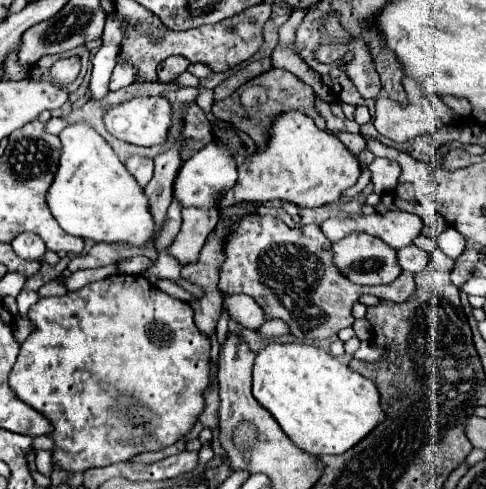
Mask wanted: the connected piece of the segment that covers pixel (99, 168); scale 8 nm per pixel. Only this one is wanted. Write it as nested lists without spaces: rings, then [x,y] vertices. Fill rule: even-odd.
[[[82,120],[68,124],[58,138],[62,144],[60,164],[46,192],[46,204],[62,230],[94,242],[122,240],[132,246],[144,246],[154,232],[148,202],[142,188],[118,160],[110,144]]]

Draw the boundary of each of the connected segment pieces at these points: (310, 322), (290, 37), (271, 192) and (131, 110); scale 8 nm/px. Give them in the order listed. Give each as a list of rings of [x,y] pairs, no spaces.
[[[250,214],[242,218],[234,228],[230,230],[230,236],[226,240],[226,260],[220,268],[220,282],[218,288],[222,292],[242,292],[250,294],[266,312],[266,318],[280,318],[290,326],[290,332],[298,338],[330,338],[338,334],[338,330],[352,326],[352,306],[358,302],[362,294],[378,296],[380,300],[390,302],[404,302],[414,292],[414,276],[412,272],[402,272],[392,284],[386,286],[356,286],[350,280],[344,280],[340,276],[340,270],[332,266],[332,244],[326,240],[318,224],[308,226],[296,226],[288,228],[282,220],[274,216],[258,216]]]
[[[296,8],[290,16],[290,20],[280,28],[280,34],[278,34],[278,46],[274,48],[274,52],[270,54],[270,60],[272,60],[272,66],[274,68],[284,68],[292,74],[296,74],[302,82],[306,82],[308,86],[314,88],[314,94],[320,96],[322,100],[326,102],[332,102],[336,96],[322,84],[320,76],[308,68],[308,64],[300,58],[300,54],[296,50],[292,50],[292,42],[294,42],[294,30],[296,26],[300,24],[300,20],[304,18],[306,11],[301,8]]]
[[[284,112],[274,120],[272,140],[252,158],[238,158],[238,182],[220,200],[220,208],[242,202],[256,200],[268,202],[274,198],[288,200],[304,208],[316,208],[322,204],[338,202],[344,198],[344,192],[352,188],[360,178],[360,164],[356,156],[328,130],[316,128],[316,124],[302,112]]]
[[[138,96],[120,106],[114,106],[104,116],[106,130],[116,138],[136,146],[160,146],[168,138],[172,126],[172,104],[164,96]]]

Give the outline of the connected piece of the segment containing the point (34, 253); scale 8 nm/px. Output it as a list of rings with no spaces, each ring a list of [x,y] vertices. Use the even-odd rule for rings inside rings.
[[[22,232],[20,236],[16,236],[12,240],[12,248],[20,258],[36,260],[36,262],[42,262],[44,252],[46,252],[44,242],[38,236],[34,236],[32,232]]]

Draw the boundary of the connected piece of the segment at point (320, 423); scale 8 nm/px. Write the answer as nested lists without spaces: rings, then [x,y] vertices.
[[[268,342],[254,360],[252,368],[252,394],[260,406],[264,406],[280,424],[284,434],[304,452],[318,454],[342,454],[362,440],[380,420],[384,412],[380,408],[380,396],[372,380],[352,372],[348,366],[340,364],[332,354],[310,346],[310,344],[280,344]]]

